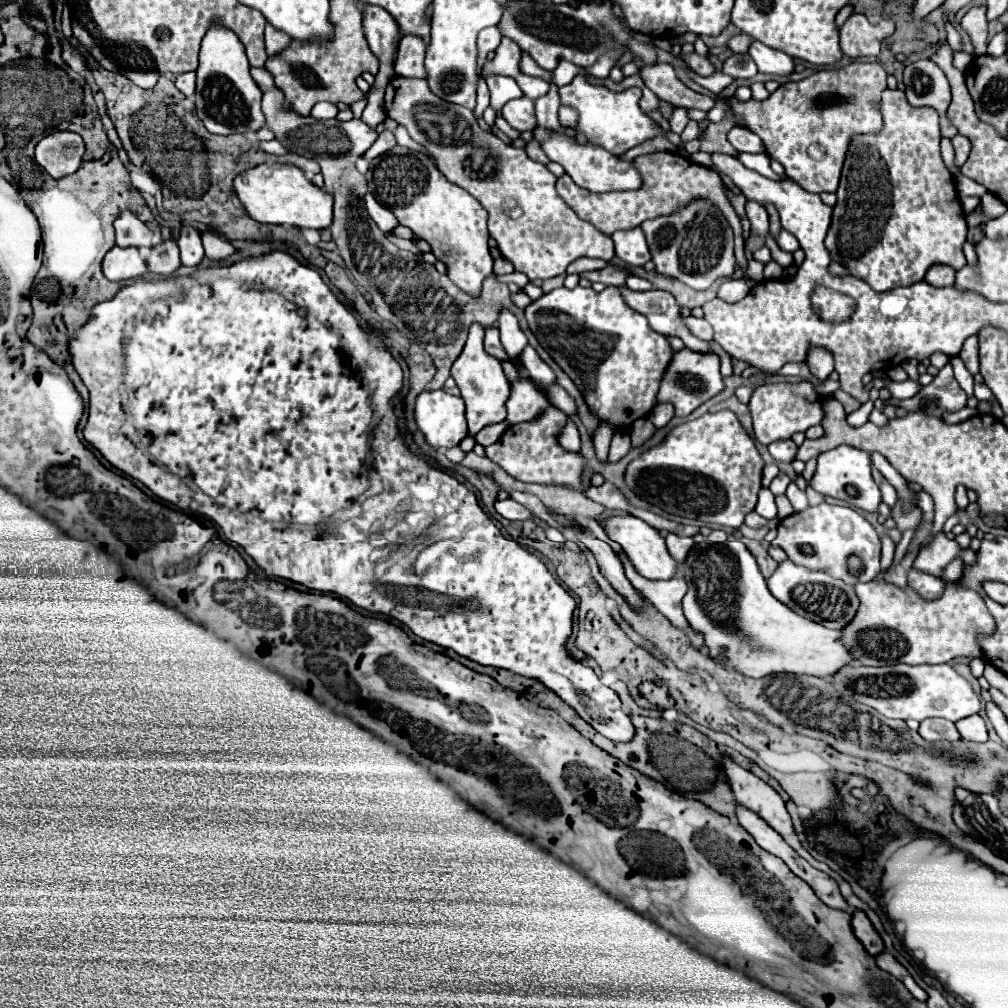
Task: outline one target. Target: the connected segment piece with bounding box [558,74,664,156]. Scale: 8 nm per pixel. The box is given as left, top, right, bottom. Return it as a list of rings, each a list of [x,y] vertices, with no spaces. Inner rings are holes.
[[[580,74],[572,80],[572,84],[558,88],[558,92],[560,92],[560,104],[572,106],[580,114],[580,122],[578,122],[576,130],[582,132],[586,140],[604,146],[614,156],[622,156],[622,154],[626,154],[626,150],[642,144],[644,140],[664,134],[664,130],[660,126],[656,126],[654,120],[650,120],[640,110],[640,106],[638,106],[640,90],[638,88],[630,88],[624,92],[610,92],[604,86],[592,86],[586,80],[586,74]]]

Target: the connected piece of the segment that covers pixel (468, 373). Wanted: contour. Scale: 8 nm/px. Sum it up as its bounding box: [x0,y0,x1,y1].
[452,324,510,436]

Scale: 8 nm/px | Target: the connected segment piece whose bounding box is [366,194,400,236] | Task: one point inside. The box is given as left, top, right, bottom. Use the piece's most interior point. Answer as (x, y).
(384, 218)

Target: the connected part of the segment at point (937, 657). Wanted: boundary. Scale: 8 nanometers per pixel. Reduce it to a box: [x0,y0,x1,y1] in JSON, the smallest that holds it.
[840,534,996,666]

